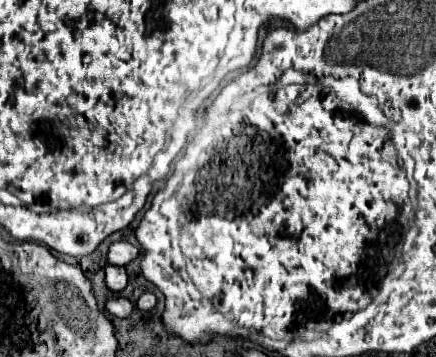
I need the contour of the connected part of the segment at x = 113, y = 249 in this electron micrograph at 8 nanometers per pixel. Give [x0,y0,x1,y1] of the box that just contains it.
[107,242,139,266]

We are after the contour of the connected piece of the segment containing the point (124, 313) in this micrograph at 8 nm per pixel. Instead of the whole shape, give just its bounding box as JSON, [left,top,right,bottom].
[105,298,133,318]

